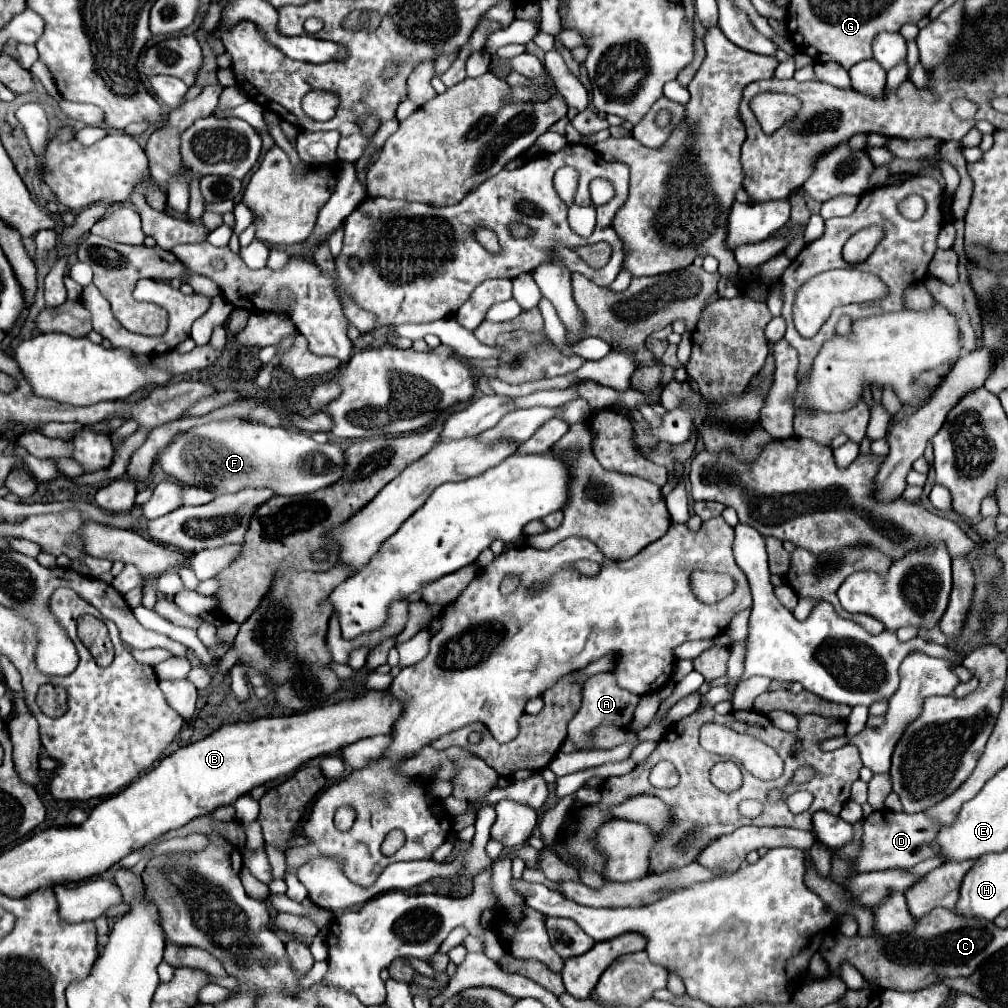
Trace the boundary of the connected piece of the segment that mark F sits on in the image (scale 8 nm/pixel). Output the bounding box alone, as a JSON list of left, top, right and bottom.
[159,419,345,495]

